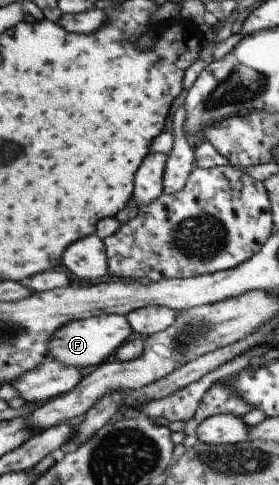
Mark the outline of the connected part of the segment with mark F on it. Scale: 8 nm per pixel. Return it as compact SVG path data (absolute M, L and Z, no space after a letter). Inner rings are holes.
M100 315L72 321L57 331L52 339L49 347L50 353L47 353L47 357L50 360L63 363L67 367L90 371L101 367L108 360L114 359L116 351L134 336L134 329L129 323L129 318L124 315Z

